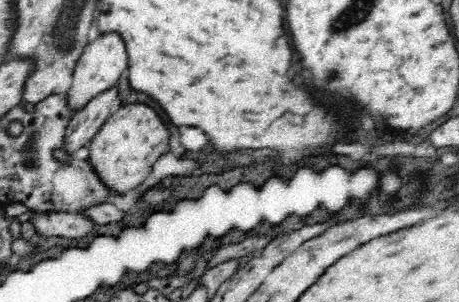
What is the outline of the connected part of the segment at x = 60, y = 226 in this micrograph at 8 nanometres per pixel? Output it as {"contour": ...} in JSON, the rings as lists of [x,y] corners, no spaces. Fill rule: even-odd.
{"contour":[[[34,211],[28,221],[39,236],[67,237],[69,239],[81,238],[95,225],[82,214],[65,211],[47,211],[44,213]]]}

